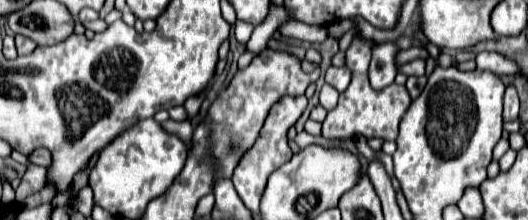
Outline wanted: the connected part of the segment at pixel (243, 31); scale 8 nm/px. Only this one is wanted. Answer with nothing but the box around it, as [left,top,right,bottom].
[233,21,253,43]

